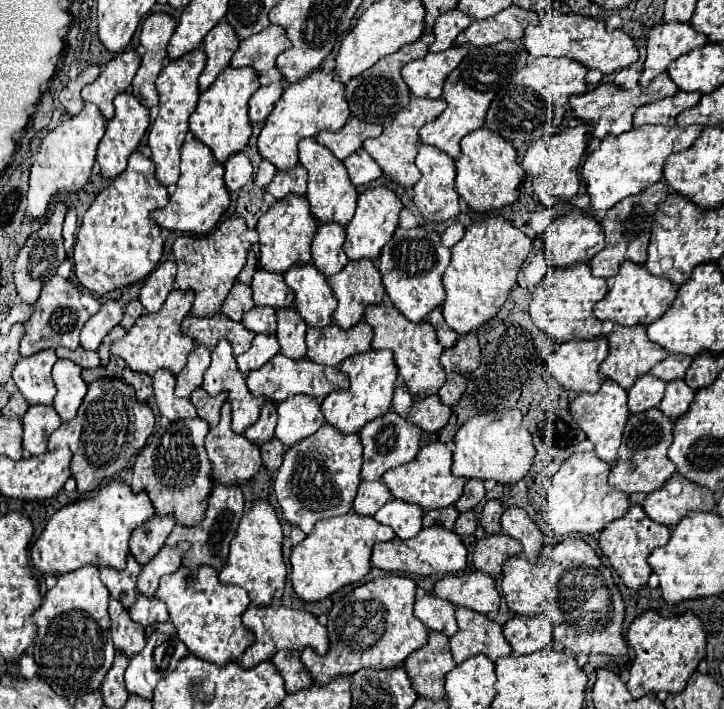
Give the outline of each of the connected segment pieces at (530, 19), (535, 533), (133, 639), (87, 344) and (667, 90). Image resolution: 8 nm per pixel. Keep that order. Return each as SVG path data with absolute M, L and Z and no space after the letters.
M507 7L501 13L481 19L481 21L473 21L465 31L463 37L465 41L469 41L475 47L481 45L491 45L491 43L499 43L503 39L521 39L525 29L529 25L539 23L539 15L531 9L521 9L521 7Z
M507 507L501 515L501 527L507 535L521 541L527 561L535 563L539 559L543 549L543 535L539 525L527 515L523 507Z
M113 597L109 599L109 615L111 615L111 637L115 649L123 651L125 655L135 655L145 645L145 629L143 625L129 619L129 611L119 605Z
M107 299L101 309L89 317L87 325L83 325L81 329L81 347L83 349L97 349L101 339L109 333L109 329L113 329L115 325L119 325L123 317L123 309L115 299Z
M661 73L657 75L647 87L643 85L637 85L633 89L623 89L615 83L599 83L593 91L587 91L583 95L575 95L569 99L569 105L573 107L575 115L589 123L591 125L591 131L593 131L593 137L599 137L603 139L605 135L621 135L625 131L629 131L633 127L633 113L637 107L645 105L645 103L653 103L653 101L659 101L661 97L667 97L667 95L673 95L677 93L677 85L675 81L671 81L671 77L667 73Z

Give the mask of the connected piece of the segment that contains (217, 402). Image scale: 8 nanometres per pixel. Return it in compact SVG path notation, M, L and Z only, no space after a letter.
M201 387L195 393L191 393L191 401L193 401L195 409L197 409L197 415L201 419L205 419L209 423L209 427L215 427L219 423L219 409L221 409L225 399L227 399L227 391L217 393L217 395L209 395Z

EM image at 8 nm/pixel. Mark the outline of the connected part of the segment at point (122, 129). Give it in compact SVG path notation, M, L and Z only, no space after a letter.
M131 91L119 93L113 103L115 103L115 115L113 115L113 119L107 121L107 131L105 131L105 135L99 143L99 149L97 149L97 163L101 165L101 175L109 177L109 179L113 179L125 171L129 155L139 147L143 133L151 125L149 109L143 107L141 101L137 97L133 97Z

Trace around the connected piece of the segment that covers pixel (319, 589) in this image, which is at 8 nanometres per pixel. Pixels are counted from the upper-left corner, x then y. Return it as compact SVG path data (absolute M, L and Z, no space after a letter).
M347 513L347 515L317 521L313 533L309 533L299 545L295 545L291 549L289 561L291 561L291 583L293 583L295 593L305 601L321 601L327 595L335 593L337 589L363 579L371 569L371 549L373 549L373 545L379 543L379 541L391 541L393 537L395 537L395 533L393 533L391 527L379 525L373 517L359 515L359 513Z

